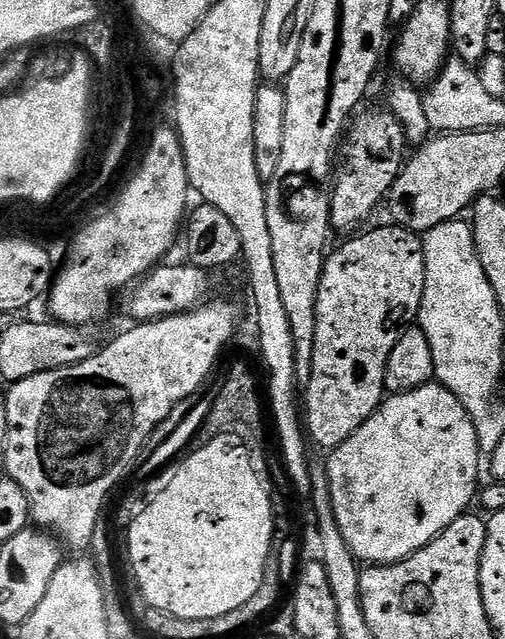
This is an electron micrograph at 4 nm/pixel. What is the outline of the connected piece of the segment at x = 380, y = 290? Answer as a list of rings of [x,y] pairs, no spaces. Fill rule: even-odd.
[[[388,226],[388,227],[389,227],[389,228],[377,228],[377,229],[375,229],[375,230],[374,230],[374,232],[365,232],[365,231],[362,231],[362,232],[361,232],[361,233],[360,233],[360,234],[357,234],[357,235],[361,235],[361,234],[362,234],[362,236],[357,236],[357,235],[354,235],[354,236],[353,236],[353,237],[352,237],[352,238],[349,238],[349,239],[353,239],[353,238],[354,238],[354,240],[349,240],[349,241],[347,241],[347,242],[346,242],[346,244],[341,244],[341,245],[339,245],[339,246],[338,246],[338,248],[337,248],[337,249],[335,249],[335,250],[334,250],[334,252],[333,252],[333,249],[332,249],[332,251],[330,251],[330,252],[329,252],[329,253],[328,253],[328,255],[326,255],[326,258],[325,258],[325,265],[324,265],[324,266],[323,266],[323,270],[322,270],[322,271],[321,271],[321,281],[320,281],[320,282],[319,282],[319,294],[318,294],[318,295],[317,295],[317,305],[316,305],[316,306],[315,306],[315,358],[314,358],[314,359],[313,359],[313,373],[312,373],[312,374],[311,374],[311,378],[310,378],[310,379],[309,379],[309,382],[308,382],[308,384],[306,384],[306,385],[304,385],[304,388],[303,388],[303,424],[304,424],[304,427],[305,427],[305,428],[306,428],[306,429],[307,429],[307,436],[308,436],[308,439],[309,439],[309,440],[310,440],[310,441],[312,441],[312,443],[313,443],[313,440],[314,440],[314,442],[315,442],[315,443],[317,443],[317,444],[318,444],[318,446],[319,446],[319,447],[321,447],[321,448],[325,448],[325,449],[324,449],[324,450],[332,450],[332,449],[335,449],[335,448],[338,448],[338,447],[339,447],[339,446],[340,446],[340,445],[341,445],[341,444],[342,444],[342,443],[343,443],[343,442],[347,442],[347,438],[351,438],[351,434],[355,434],[355,430],[359,430],[359,426],[363,426],[363,422],[367,422],[367,418],[371,418],[371,414],[375,414],[375,410],[376,410],[376,409],[377,409],[377,408],[378,408],[378,406],[380,406],[380,404],[381,404],[381,402],[382,402],[382,400],[384,400],[384,399],[386,399],[386,396],[387,396],[387,393],[386,393],[386,391],[385,391],[385,371],[386,371],[386,370],[387,370],[387,362],[388,362],[388,361],[389,361],[389,355],[390,355],[390,354],[391,354],[391,350],[395,350],[395,346],[396,346],[396,345],[397,345],[397,339],[398,339],[398,338],[400,338],[400,337],[401,337],[401,333],[402,333],[402,332],[404,332],[404,331],[405,331],[405,329],[406,329],[406,328],[408,328],[408,327],[410,327],[410,325],[412,325],[412,324],[413,324],[413,323],[414,323],[414,321],[416,321],[416,318],[417,318],[417,315],[418,315],[418,314],[419,314],[419,310],[420,310],[420,309],[421,309],[421,299],[422,299],[422,298],[423,298],[423,290],[424,290],[424,289],[425,289],[425,255],[424,255],[424,254],[423,254],[423,240],[422,240],[422,237],[421,237],[421,236],[420,236],[420,235],[418,235],[418,233],[415,233],[415,232],[410,232],[410,231],[409,231],[409,229],[408,229],[408,228],[403,228],[403,227],[400,227],[400,226]]]

